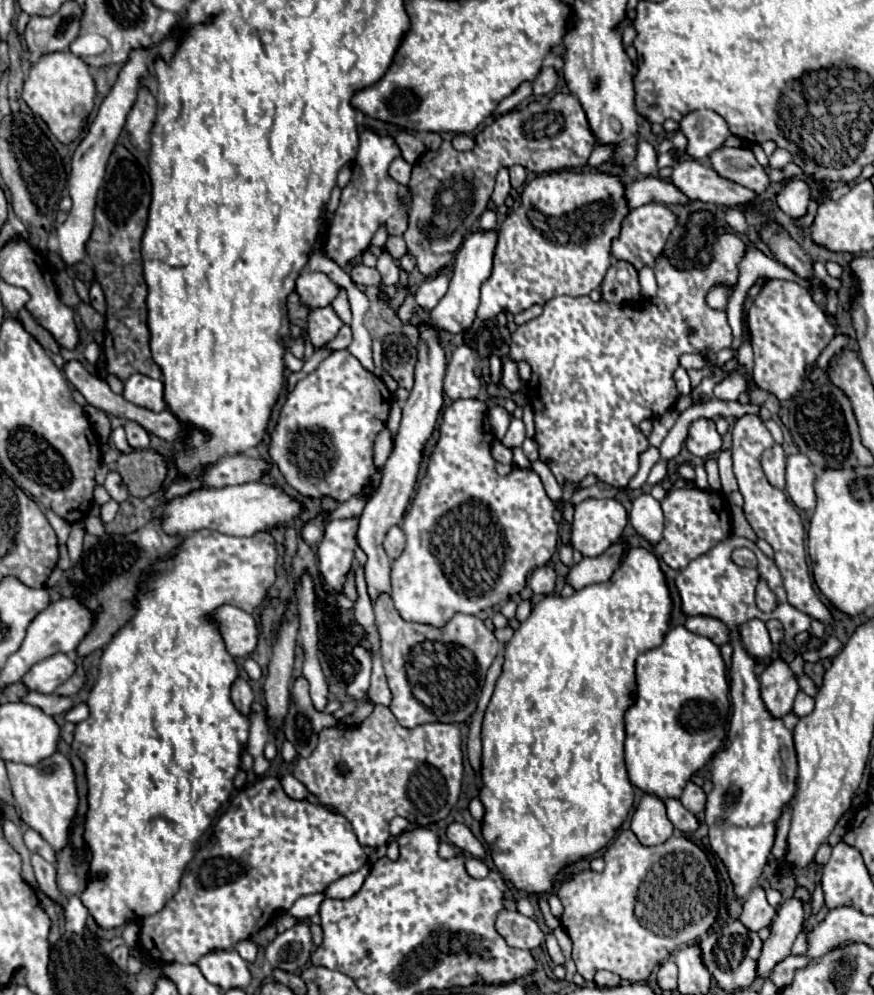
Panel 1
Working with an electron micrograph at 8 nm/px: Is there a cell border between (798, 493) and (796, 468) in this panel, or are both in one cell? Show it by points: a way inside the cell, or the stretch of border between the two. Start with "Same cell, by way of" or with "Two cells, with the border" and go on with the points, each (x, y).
Same cell, by way of (792, 481)

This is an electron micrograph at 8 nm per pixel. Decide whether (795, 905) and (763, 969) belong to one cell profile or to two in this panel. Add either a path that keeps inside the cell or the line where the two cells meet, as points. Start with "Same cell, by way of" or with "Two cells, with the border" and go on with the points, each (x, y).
Same cell, by way of (781, 936)

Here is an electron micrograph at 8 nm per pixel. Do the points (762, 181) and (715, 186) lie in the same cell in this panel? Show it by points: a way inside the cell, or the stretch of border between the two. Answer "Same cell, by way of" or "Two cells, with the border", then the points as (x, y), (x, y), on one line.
Two cells, with the border (708, 162), (721, 177), (743, 185), (743, 187), (751, 189), (757, 195)

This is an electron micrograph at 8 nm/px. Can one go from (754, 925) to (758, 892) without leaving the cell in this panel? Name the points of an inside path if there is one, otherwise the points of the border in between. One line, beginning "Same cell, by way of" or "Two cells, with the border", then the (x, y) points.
Same cell, by way of (751, 920)

